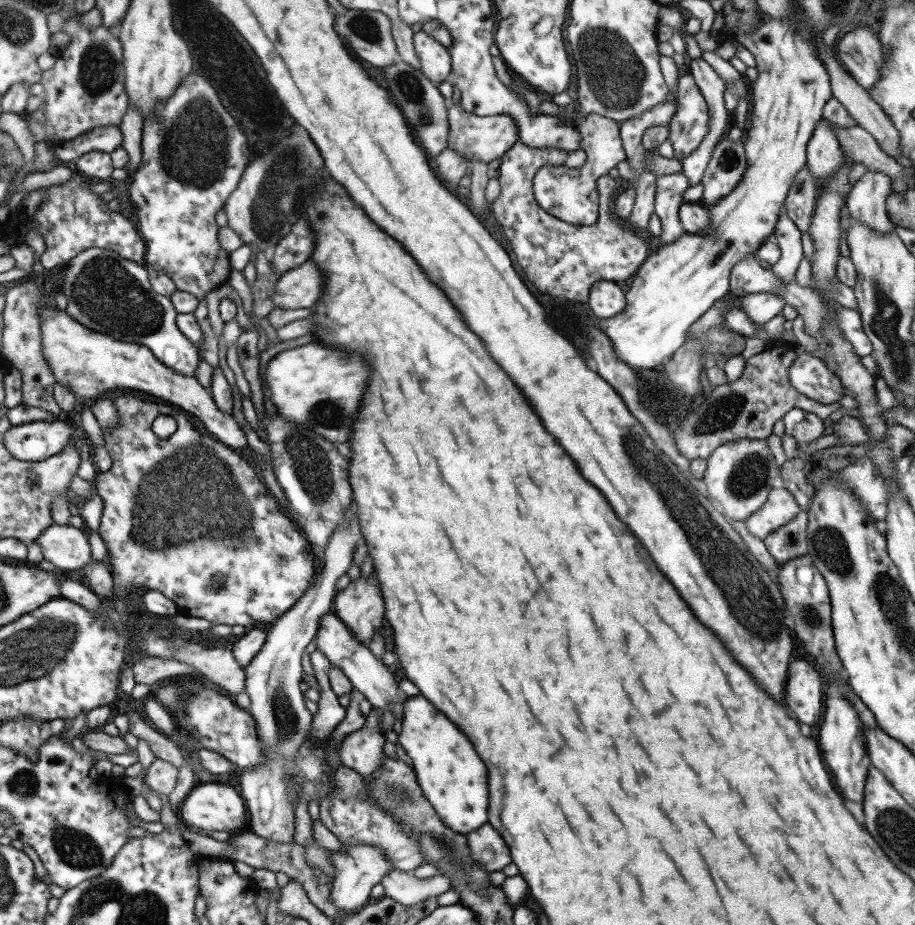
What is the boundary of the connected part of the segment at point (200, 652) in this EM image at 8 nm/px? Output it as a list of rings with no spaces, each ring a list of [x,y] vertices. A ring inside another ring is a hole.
[[[183,643],[173,650],[173,658],[193,665],[207,680],[234,698],[245,689],[244,666],[235,661],[233,653],[224,648],[204,648],[198,644]]]

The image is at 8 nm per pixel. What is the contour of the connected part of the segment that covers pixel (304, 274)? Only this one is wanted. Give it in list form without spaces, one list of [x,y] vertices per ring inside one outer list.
[[[307,259],[281,274],[273,289],[273,308],[310,308],[321,296],[323,273],[311,259]]]

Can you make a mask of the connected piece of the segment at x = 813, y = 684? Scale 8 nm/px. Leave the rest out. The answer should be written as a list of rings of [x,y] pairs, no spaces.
[[[794,659],[787,666],[785,706],[795,720],[811,726],[822,718],[823,678],[807,661]]]

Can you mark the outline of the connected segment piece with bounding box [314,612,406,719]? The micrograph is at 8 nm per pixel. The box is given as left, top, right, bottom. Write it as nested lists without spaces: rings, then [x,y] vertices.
[[[332,612],[324,615],[319,621],[314,640],[315,648],[321,649],[330,664],[343,672],[352,689],[359,691],[364,696],[370,708],[381,712],[391,710],[394,718],[401,718],[406,695],[398,688],[398,682],[395,681],[392,669],[387,670],[382,659],[377,659],[363,643],[359,643],[351,635],[351,631]]]

